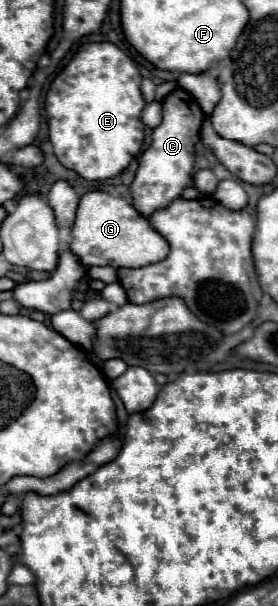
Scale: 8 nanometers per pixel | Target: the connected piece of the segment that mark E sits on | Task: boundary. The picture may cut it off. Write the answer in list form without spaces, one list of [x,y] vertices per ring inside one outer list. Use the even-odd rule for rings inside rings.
[[[88,42],[78,48],[74,58],[54,78],[46,92],[48,136],[56,158],[62,166],[76,170],[86,180],[108,180],[120,174],[140,152],[144,140],[144,124],[140,120],[144,98],[140,92],[142,76],[138,66],[112,42]]]

